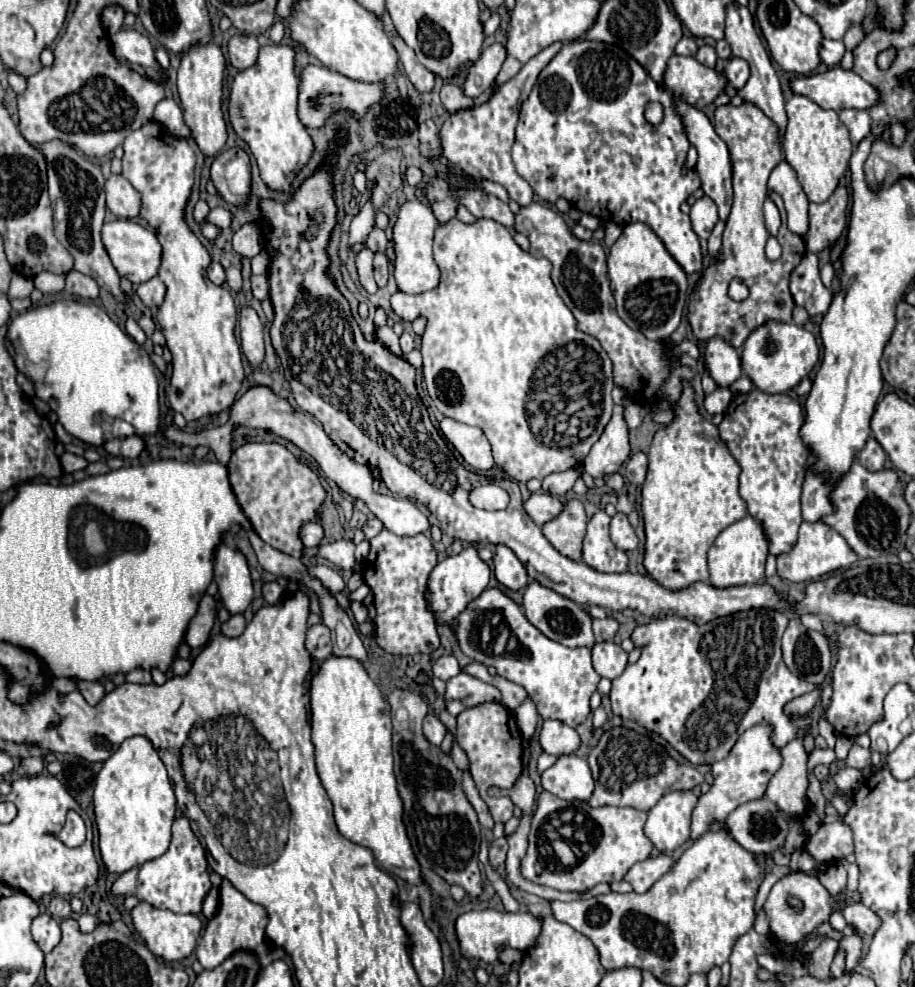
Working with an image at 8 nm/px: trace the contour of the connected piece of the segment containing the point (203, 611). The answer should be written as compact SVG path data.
M204 594L202 602L198 606L198 612L188 626L186 644L190 644L192 648L202 648L210 638L214 620L216 620L216 600L210 594Z

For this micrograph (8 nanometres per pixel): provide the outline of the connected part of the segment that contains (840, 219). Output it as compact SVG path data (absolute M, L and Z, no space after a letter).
M838 186L836 192L822 204L810 204L810 228L804 236L808 252L820 252L834 244L846 226L848 192Z

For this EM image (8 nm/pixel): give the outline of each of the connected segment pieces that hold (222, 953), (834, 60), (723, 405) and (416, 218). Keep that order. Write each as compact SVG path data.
M222 880L220 886L220 906L216 910L216 914L212 916L212 920L208 922L204 936L196 948L196 956L198 962L202 964L204 970L212 970L216 966L220 966L228 956L232 956L238 950L250 952L256 956L256 960L260 962L260 966L266 966L274 960L280 960L286 956L286 952L278 946L274 946L274 950L270 952L270 944L266 940L266 924L268 924L268 914L260 904L250 902L248 898L244 898L244 894L240 894L228 880Z
M822 40L822 44L820 44L820 60L826 66L838 66L844 52L846 52L846 48L844 48L842 40Z
M716 388L710 396L706 396L704 406L710 414L722 414L728 408L730 400L732 400L732 392L728 388Z
M406 202L400 206L398 220L394 224L394 242L396 242L396 264L394 264L394 276L398 282L398 288L406 294L420 294L426 290L434 290L440 282L440 270L432 258L432 238L434 230L438 226L436 216L432 214L432 208L422 202Z

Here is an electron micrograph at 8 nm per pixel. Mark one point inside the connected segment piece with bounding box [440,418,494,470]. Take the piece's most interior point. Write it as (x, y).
(469, 441)

